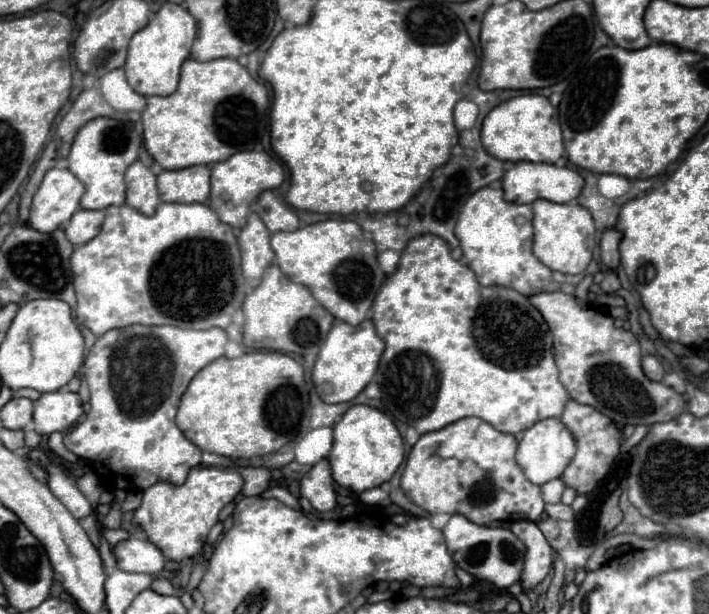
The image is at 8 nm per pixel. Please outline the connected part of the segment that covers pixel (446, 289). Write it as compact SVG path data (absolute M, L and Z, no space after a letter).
M419 235L419 237L415 237L407 243L405 251L401 253L397 269L385 279L385 283L381 285L381 289L375 297L375 303L371 307L371 319L373 319L373 325L377 329L377 335L385 341L385 353L381 357L377 375L373 377L375 383L379 383L379 387L381 387L381 401L383 401L383 405L385 405L385 409L391 417L395 417L397 421L401 421L409 427L415 427L419 433L439 431L445 425L455 423L463 417L479 417L479 419L487 421L489 425L493 425L501 433L519 433L523 429L533 427L533 423L537 423L541 419L561 417L563 407L569 401L567 389L557 379L557 365L553 361L551 335L549 335L549 327L547 327L543 315L529 303L527 297L519 295L515 289L509 289L509 287L503 287L503 285L483 287L475 279L473 271L467 265L453 259L449 243L441 237L437 237L437 235Z

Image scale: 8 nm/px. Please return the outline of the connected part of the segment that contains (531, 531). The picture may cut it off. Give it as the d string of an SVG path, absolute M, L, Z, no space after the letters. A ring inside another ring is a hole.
M515 521L511 523L511 531L525 543L525 567L523 567L523 589L533 589L539 581L543 581L553 567L555 549L549 545L537 523L533 521Z

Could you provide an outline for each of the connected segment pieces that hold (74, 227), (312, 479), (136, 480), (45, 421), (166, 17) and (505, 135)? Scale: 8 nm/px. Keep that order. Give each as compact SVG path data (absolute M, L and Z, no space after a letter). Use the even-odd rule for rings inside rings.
M79 209L71 221L63 227L65 229L65 237L69 239L69 243L73 245L83 245L89 239L93 239L103 223L103 211L85 211Z
M323 459L311 467L311 471L301 479L301 495L309 499L313 509L329 511L335 507L335 491L329 461Z
M129 325L125 329L107 331L91 347L83 365L85 379L91 391L91 411L87 413L87 419L83 423L79 423L71 433L65 435L65 447L73 451L79 459L89 461L109 489L145 491L161 479L165 479L167 483L185 483L191 467L201 463L203 451L195 443L191 443L175 425L177 407L181 395L185 393L189 381L197 375L197 371L201 371L211 361L223 357L225 343L227 335L219 327L193 331L173 325Z
M55 391L55 393L43 393L35 401L33 411L33 423L35 431L39 435L63 431L69 425L73 425L83 413L81 397L71 391Z
M165 3L155 13L153 21L137 31L129 43L125 75L131 87L141 95L171 95L179 83L179 71L183 61L189 57L193 39L197 33L197 21L183 5Z
M537 93L517 95L497 105L483 121L481 143L485 151L501 161L543 161L557 163L565 155L565 143L557 119L557 109L547 97Z

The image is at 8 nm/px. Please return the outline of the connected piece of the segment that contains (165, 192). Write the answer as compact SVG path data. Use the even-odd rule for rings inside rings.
M193 165L179 171L161 171L157 189L161 201L205 203L209 199L209 165Z

